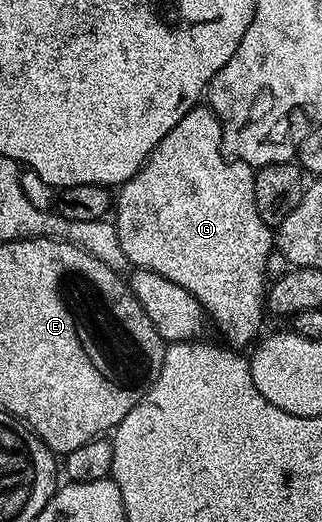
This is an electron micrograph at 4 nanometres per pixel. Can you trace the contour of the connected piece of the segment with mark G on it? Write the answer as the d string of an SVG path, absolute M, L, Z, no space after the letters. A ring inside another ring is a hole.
M198 104L193 107L191 112L187 112L187 116L183 116L183 120L179 120L179 124L175 124L175 128L171 128L171 132L167 132L167 136L163 136L163 140L159 140L159 144L153 149L141 171L120 187L115 198L115 214L117 210L115 225L119 232L119 244L123 244L126 259L134 267L154 270L167 276L167 280L175 280L175 284L187 288L187 292L191 292L191 296L195 296L195 300L199 300L199 304L211 319L212 325L214 322L233 342L251 341L250 343L252 343L262 333L262 331L260 332L261 321L267 318L267 275L265 269L267 268L267 256L274 253L275 250L275 234L259 216L259 208L255 208L254 173L254 167L248 166L245 162L230 160L227 157L221 145L221 122L217 119L217 114L214 110L209 109L208 105Z

